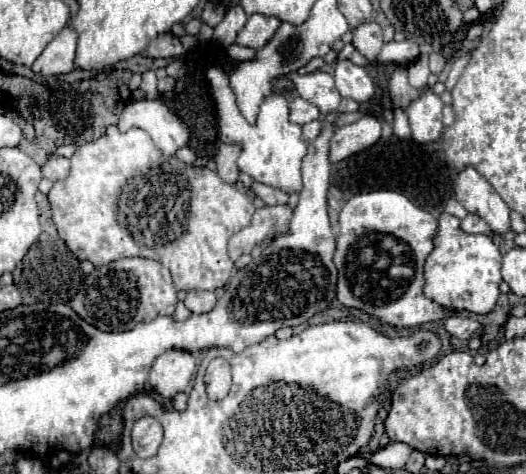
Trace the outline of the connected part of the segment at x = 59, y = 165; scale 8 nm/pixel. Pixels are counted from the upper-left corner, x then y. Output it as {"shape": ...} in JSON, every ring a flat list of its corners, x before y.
{"shape":[[51,154,41,170,43,170,45,178,49,178,53,182,61,180,61,178,65,178,69,174,69,158,59,156,59,154]]}

